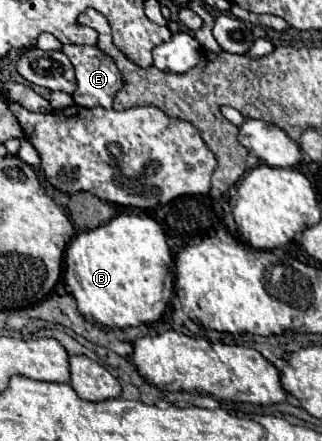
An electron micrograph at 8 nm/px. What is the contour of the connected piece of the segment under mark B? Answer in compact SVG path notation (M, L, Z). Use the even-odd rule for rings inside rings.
M122 213L102 227L78 233L66 249L64 279L72 289L78 311L90 323L100 323L110 329L138 327L162 319L174 288L174 259L168 249L167 235L150 216Z

